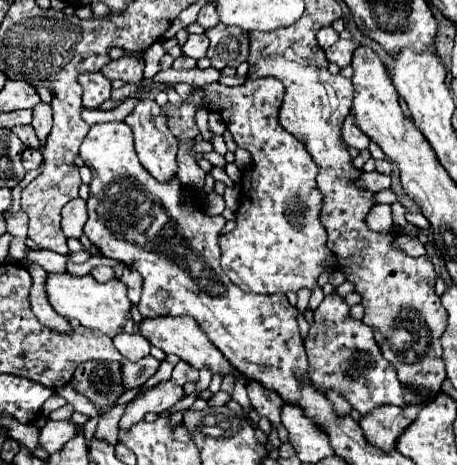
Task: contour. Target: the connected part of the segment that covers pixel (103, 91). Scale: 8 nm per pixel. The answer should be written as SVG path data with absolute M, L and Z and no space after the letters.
M102 72L82 74L80 84L82 84L82 90L84 90L82 104L84 104L86 110L98 110L100 104L110 98L110 92L112 92L110 80L106 80L102 76Z

